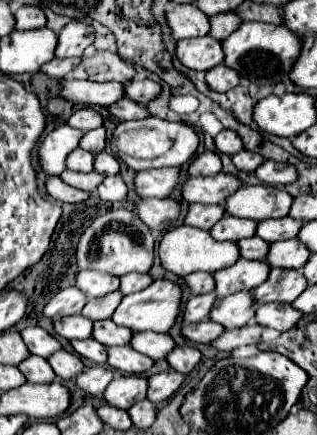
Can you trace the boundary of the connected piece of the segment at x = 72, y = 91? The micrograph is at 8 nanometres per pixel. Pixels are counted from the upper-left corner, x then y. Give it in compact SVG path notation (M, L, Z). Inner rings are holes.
M61 78L59 98L71 104L109 106L123 98L123 84L119 82L89 82L75 78Z

